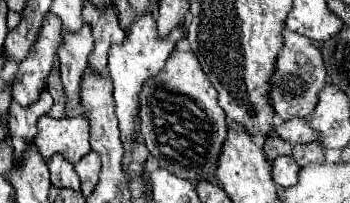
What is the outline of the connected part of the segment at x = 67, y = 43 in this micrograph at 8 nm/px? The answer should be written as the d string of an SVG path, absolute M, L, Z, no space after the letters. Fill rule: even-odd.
M84 24L78 32L70 32L62 28L62 46L58 48L58 60L60 60L60 74L68 96L68 116L84 116L84 110L80 110L80 74L88 68L88 56L92 52L94 40L92 40L92 28Z

